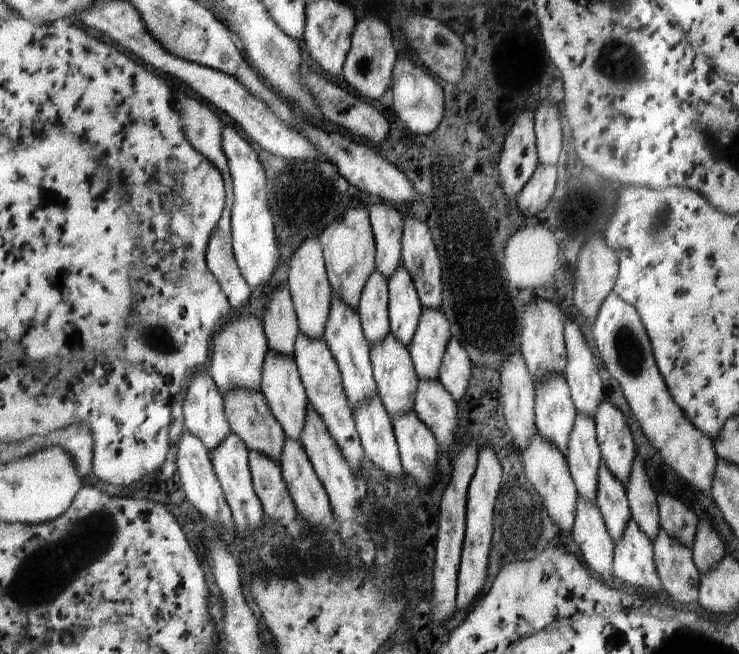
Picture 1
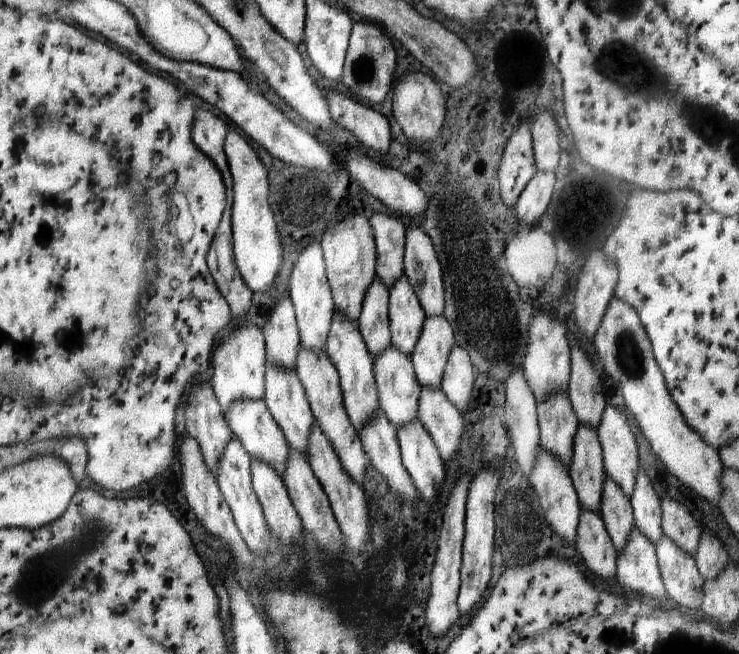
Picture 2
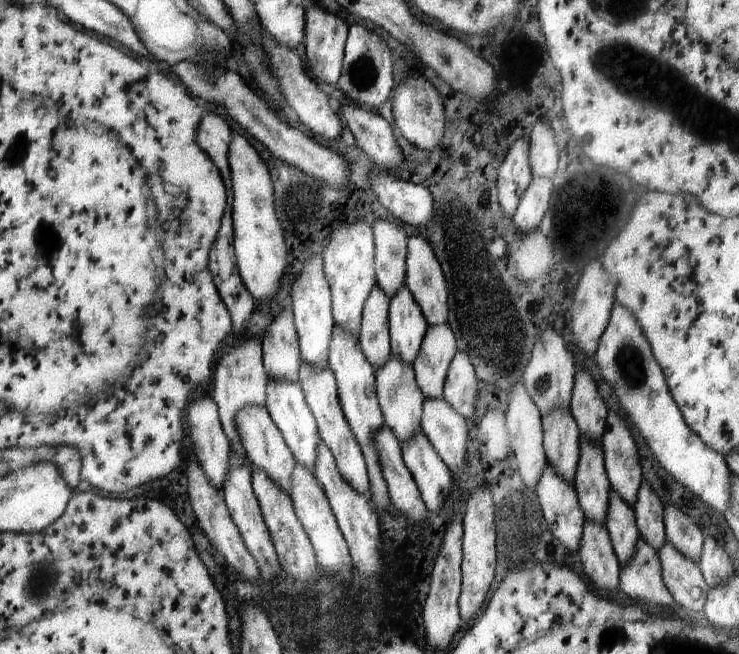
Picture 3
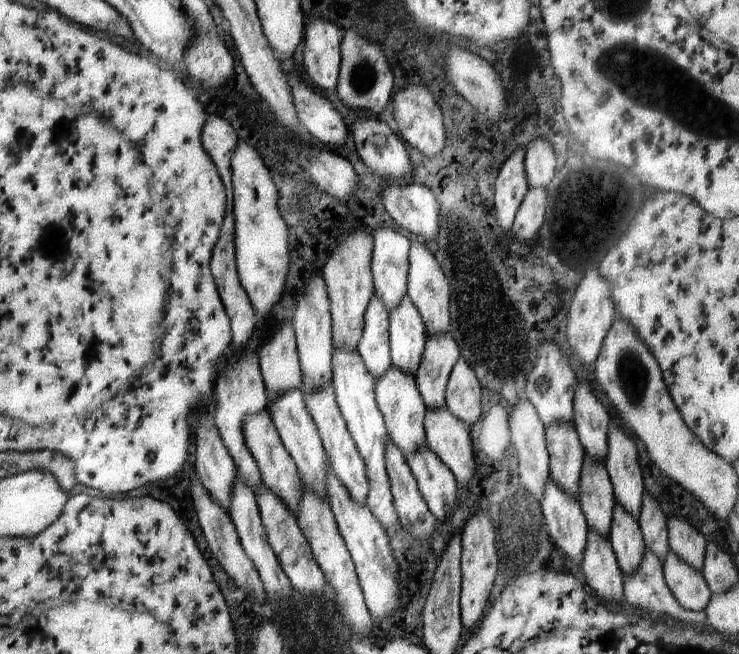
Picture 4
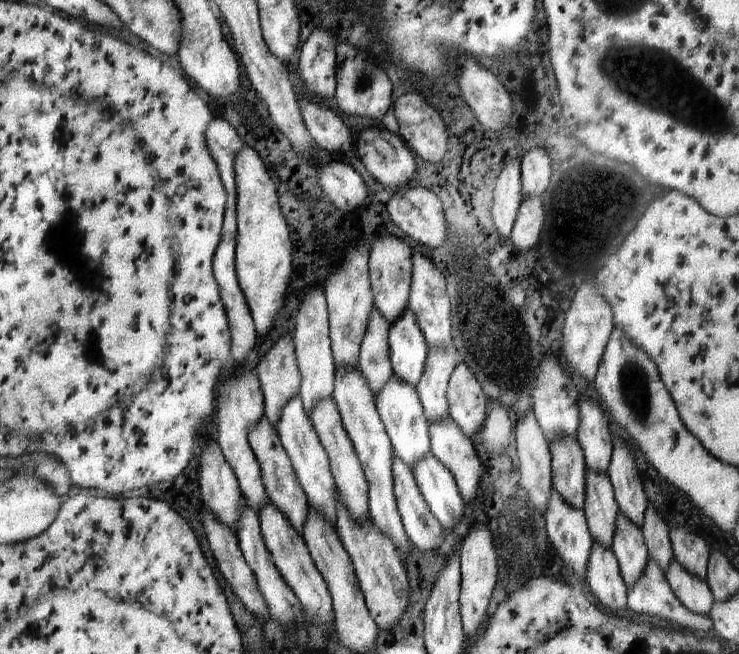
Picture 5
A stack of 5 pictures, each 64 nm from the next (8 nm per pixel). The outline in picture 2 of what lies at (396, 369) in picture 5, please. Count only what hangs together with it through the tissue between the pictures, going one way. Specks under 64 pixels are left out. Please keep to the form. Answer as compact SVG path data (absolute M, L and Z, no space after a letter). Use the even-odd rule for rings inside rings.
M402 276L389 289L389 330L391 344L411 358L424 327L425 313L418 298Z

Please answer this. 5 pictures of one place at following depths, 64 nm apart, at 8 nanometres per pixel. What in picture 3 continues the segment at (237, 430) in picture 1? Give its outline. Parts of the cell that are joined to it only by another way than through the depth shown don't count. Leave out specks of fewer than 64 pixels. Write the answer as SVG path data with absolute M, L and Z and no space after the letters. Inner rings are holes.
M251 405L242 408L235 417L235 424L239 433L242 447L252 466L263 471L283 492L291 492L291 481L296 460L288 446L284 443L280 430L268 415L264 405Z

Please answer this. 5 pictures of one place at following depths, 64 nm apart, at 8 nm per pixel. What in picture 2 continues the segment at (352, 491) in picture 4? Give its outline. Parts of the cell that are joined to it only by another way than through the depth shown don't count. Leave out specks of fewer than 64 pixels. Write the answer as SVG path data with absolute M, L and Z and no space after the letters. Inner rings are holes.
M301 346L297 357L295 372L309 401L315 422L320 428L320 431L328 438L329 444L338 456L338 461L342 469L349 475L352 481L355 481L363 488L362 484L366 469L370 463L365 456L359 434L356 433L356 430L352 427L346 415L342 401L339 377L335 367L332 365L332 362L324 350L308 349Z

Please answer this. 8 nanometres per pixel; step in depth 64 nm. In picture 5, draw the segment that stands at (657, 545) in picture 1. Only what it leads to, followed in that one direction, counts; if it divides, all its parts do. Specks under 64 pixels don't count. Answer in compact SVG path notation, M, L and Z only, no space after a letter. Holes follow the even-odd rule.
M672 558L665 575L672 592L682 606L694 614L708 616L714 599L706 581L698 578L696 574L688 572L676 558Z

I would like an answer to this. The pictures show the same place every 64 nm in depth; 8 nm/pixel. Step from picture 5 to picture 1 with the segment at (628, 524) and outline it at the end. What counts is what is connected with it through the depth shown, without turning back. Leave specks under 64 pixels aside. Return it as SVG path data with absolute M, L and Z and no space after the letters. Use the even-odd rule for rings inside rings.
M603 463L597 482L595 506L600 510L612 542L618 542L632 519L625 486L610 473L607 467L603 466Z

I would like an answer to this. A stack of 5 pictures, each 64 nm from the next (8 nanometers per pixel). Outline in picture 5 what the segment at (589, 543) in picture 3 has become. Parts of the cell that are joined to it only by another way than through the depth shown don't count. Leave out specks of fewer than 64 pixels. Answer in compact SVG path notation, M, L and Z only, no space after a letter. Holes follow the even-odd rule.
M593 540L584 582L588 582L592 594L604 607L612 610L626 608L627 584L620 574L617 558L611 548L602 548L596 540Z

